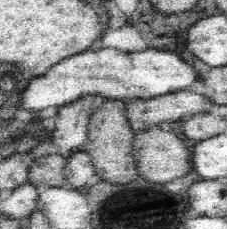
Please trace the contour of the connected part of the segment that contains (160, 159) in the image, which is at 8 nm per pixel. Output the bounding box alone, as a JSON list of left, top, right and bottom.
[133,126,193,182]

